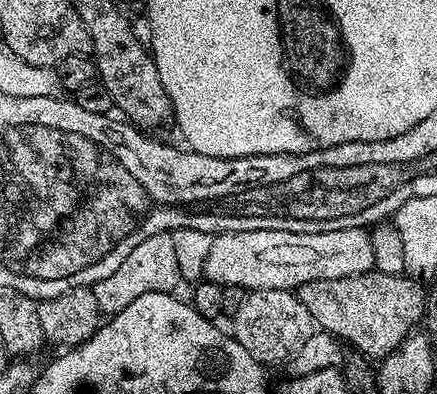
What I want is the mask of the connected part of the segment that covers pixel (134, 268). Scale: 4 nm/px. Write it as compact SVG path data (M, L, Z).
M163 230L154 236L146 236L110 276L92 283L91 290L94 292L94 300L98 300L98 308L101 315L111 316L122 312L126 304L134 304L138 296L146 296L150 292L162 292L163 294L175 291L180 282L180 254L176 251L175 233Z

